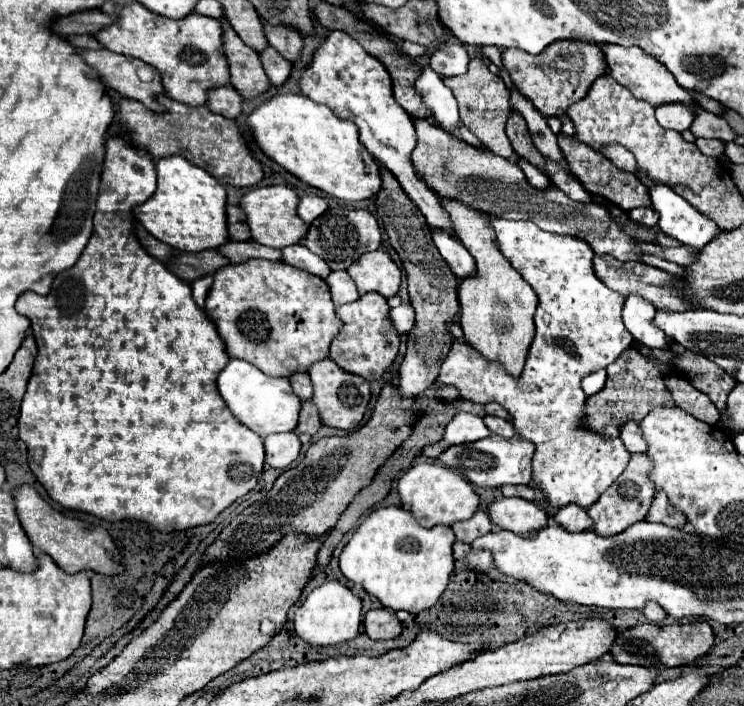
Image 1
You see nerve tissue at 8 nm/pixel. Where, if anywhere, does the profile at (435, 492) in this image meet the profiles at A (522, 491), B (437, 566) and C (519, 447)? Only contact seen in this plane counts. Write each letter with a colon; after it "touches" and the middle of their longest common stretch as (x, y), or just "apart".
A: apart
B: touches (419, 523)
C: touches (457, 472)

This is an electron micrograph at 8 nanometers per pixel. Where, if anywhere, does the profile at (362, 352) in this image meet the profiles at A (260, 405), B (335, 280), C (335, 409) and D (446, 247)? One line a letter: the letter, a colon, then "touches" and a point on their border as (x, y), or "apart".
A: apart
B: touches (347, 302)
C: touches (347, 371)
D: apart

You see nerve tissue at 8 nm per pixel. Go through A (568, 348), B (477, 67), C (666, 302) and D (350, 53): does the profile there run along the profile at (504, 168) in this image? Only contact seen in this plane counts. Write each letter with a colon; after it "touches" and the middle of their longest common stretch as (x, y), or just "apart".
A: touches (548, 230)
B: touches (497, 154)
C: touches (616, 258)
D: touches (415, 167)

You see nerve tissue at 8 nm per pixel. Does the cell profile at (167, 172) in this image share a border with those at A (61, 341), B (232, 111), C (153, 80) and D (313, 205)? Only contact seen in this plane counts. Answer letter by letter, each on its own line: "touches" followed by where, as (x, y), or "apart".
A: touches (151, 195)
B: apart
C: apart
D: apart

